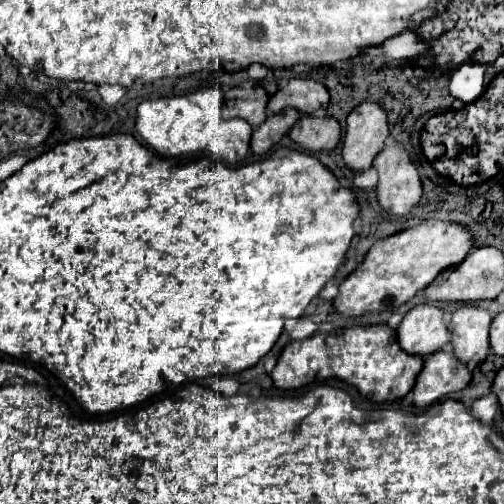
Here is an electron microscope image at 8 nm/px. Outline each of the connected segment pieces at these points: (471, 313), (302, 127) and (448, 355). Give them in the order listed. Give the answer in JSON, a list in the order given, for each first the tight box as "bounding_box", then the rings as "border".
[{"bounding_box":[448,308,492,364],"border":[[[460,308],[452,314],[448,330],[452,332],[452,352],[464,364],[480,364],[488,356],[488,328],[492,316],[484,308]]]},{"bounding_box":[290,116,340,152],"border":[[[302,116],[298,124],[290,130],[290,138],[312,152],[320,150],[334,150],[340,142],[340,124],[334,118],[316,118],[316,116]]]},{"bounding_box":[412,350,468,408],"border":[[[438,350],[436,354],[424,360],[424,368],[416,378],[416,384],[412,388],[414,406],[426,408],[444,398],[446,394],[466,388],[468,382],[468,368],[460,364],[450,350]]]}]

